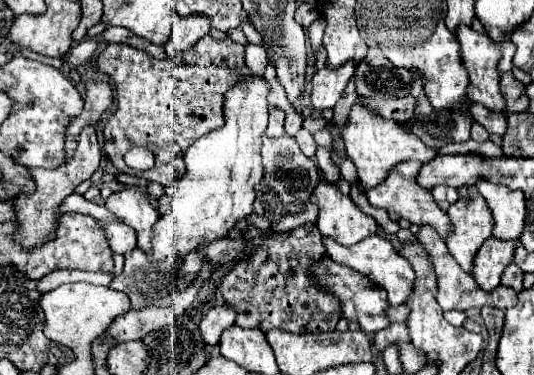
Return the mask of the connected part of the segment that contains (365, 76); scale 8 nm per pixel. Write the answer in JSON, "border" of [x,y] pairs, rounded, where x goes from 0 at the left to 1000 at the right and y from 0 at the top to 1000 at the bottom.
{"border":[[[689,131],[685,157],[667,179],[663,211],[674,259],[745,264],[768,253],[775,200],[764,184],[738,179],[712,131]]]}

